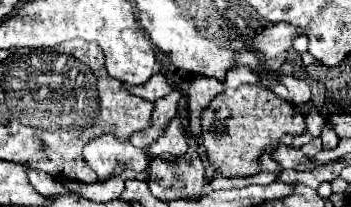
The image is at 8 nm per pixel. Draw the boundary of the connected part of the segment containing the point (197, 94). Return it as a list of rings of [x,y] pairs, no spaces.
[[[195,78],[187,88],[189,98],[189,132],[199,136],[201,134],[201,112],[209,106],[211,98],[223,90],[223,84],[213,78]]]

